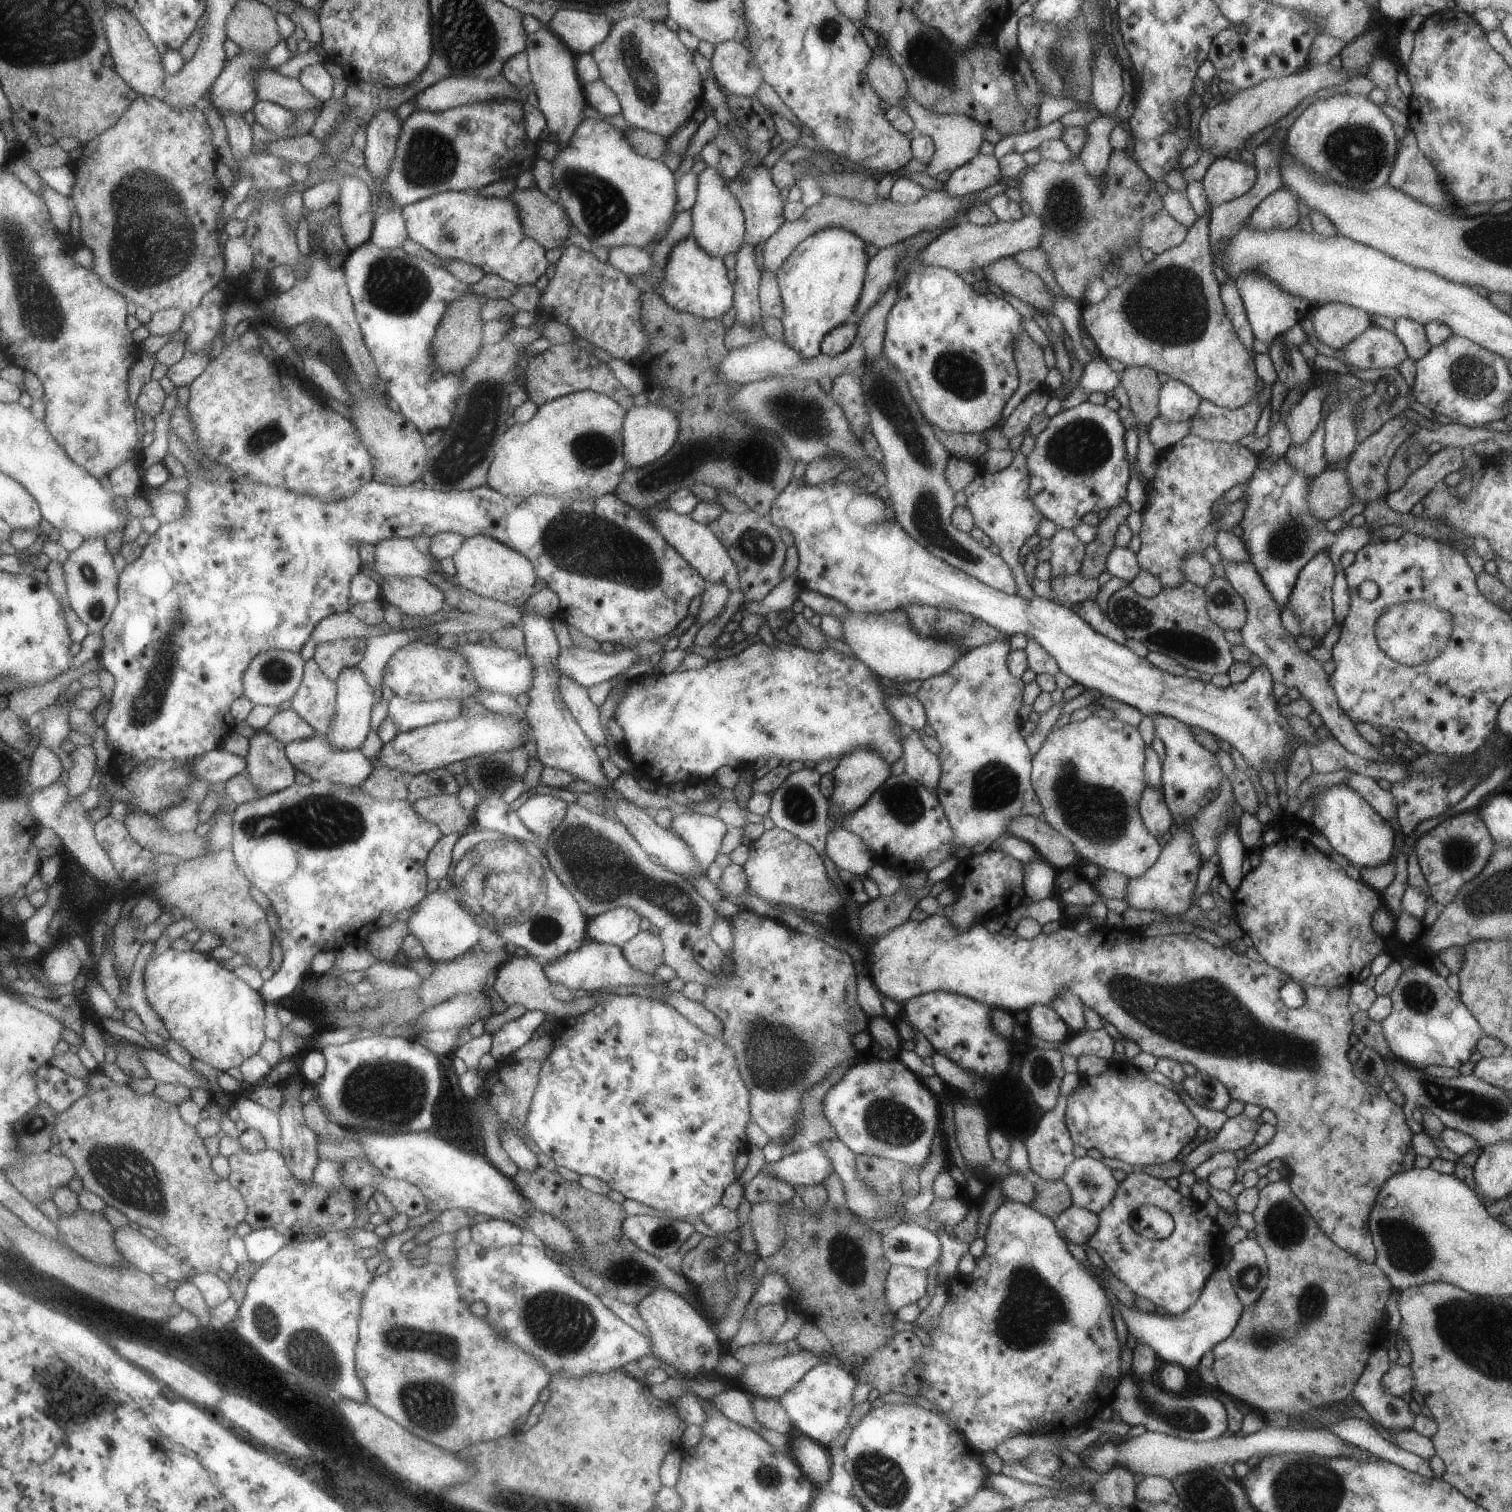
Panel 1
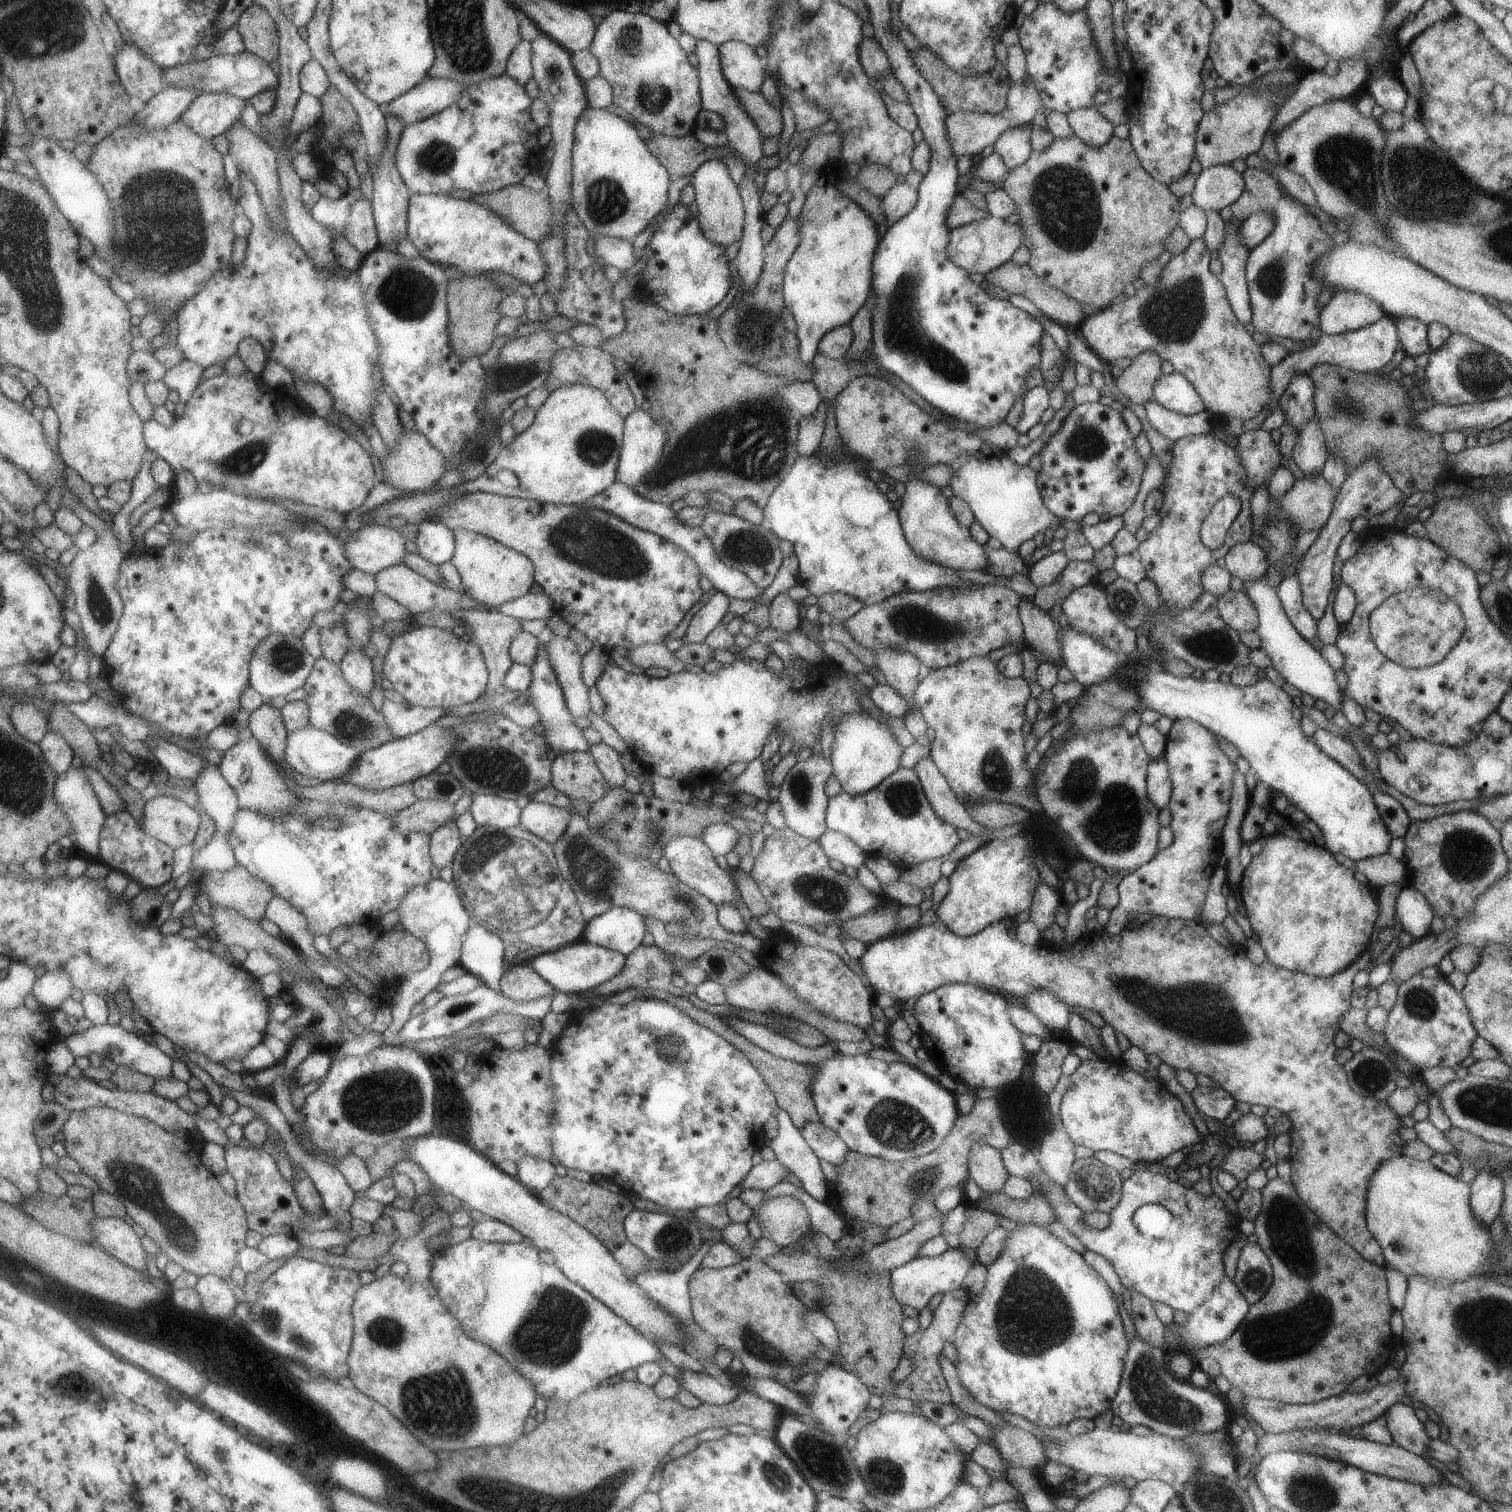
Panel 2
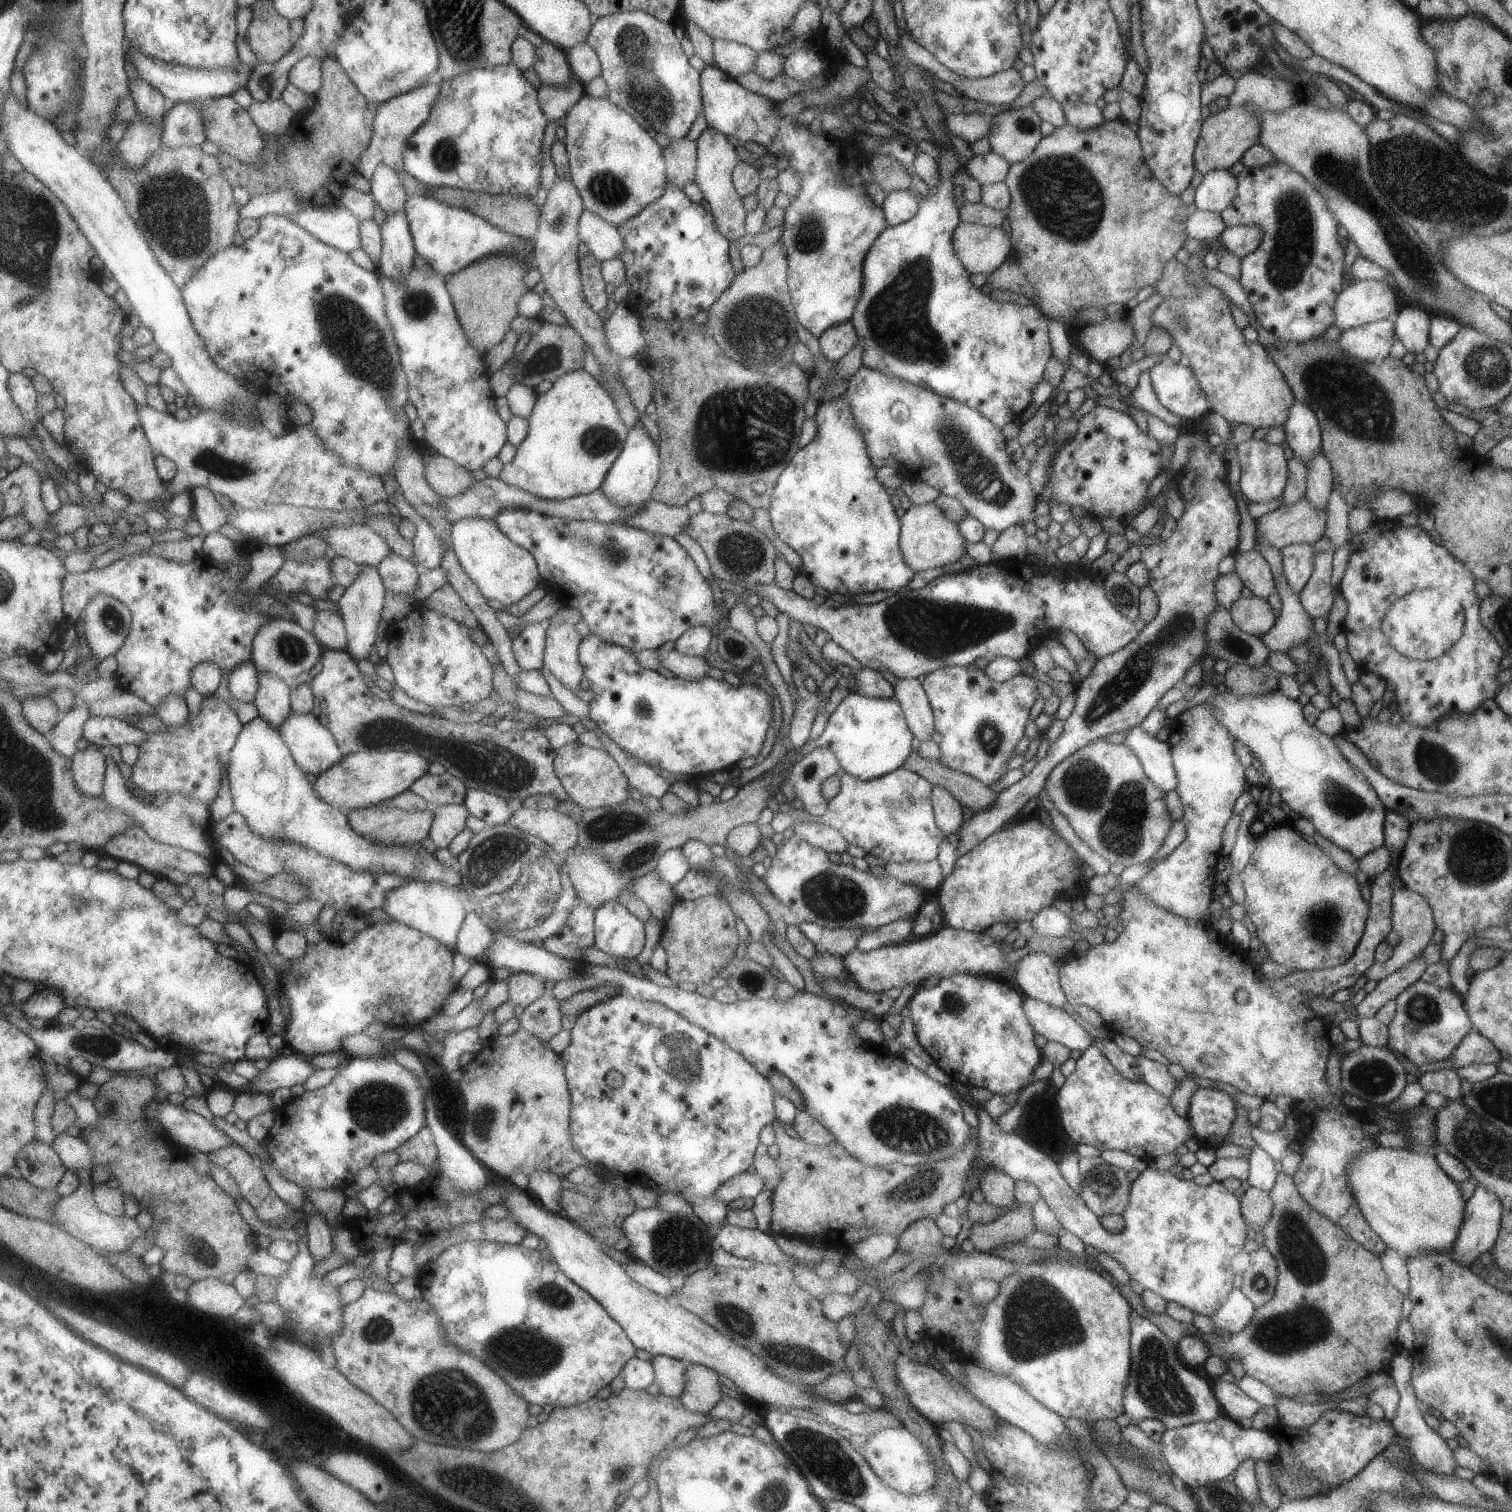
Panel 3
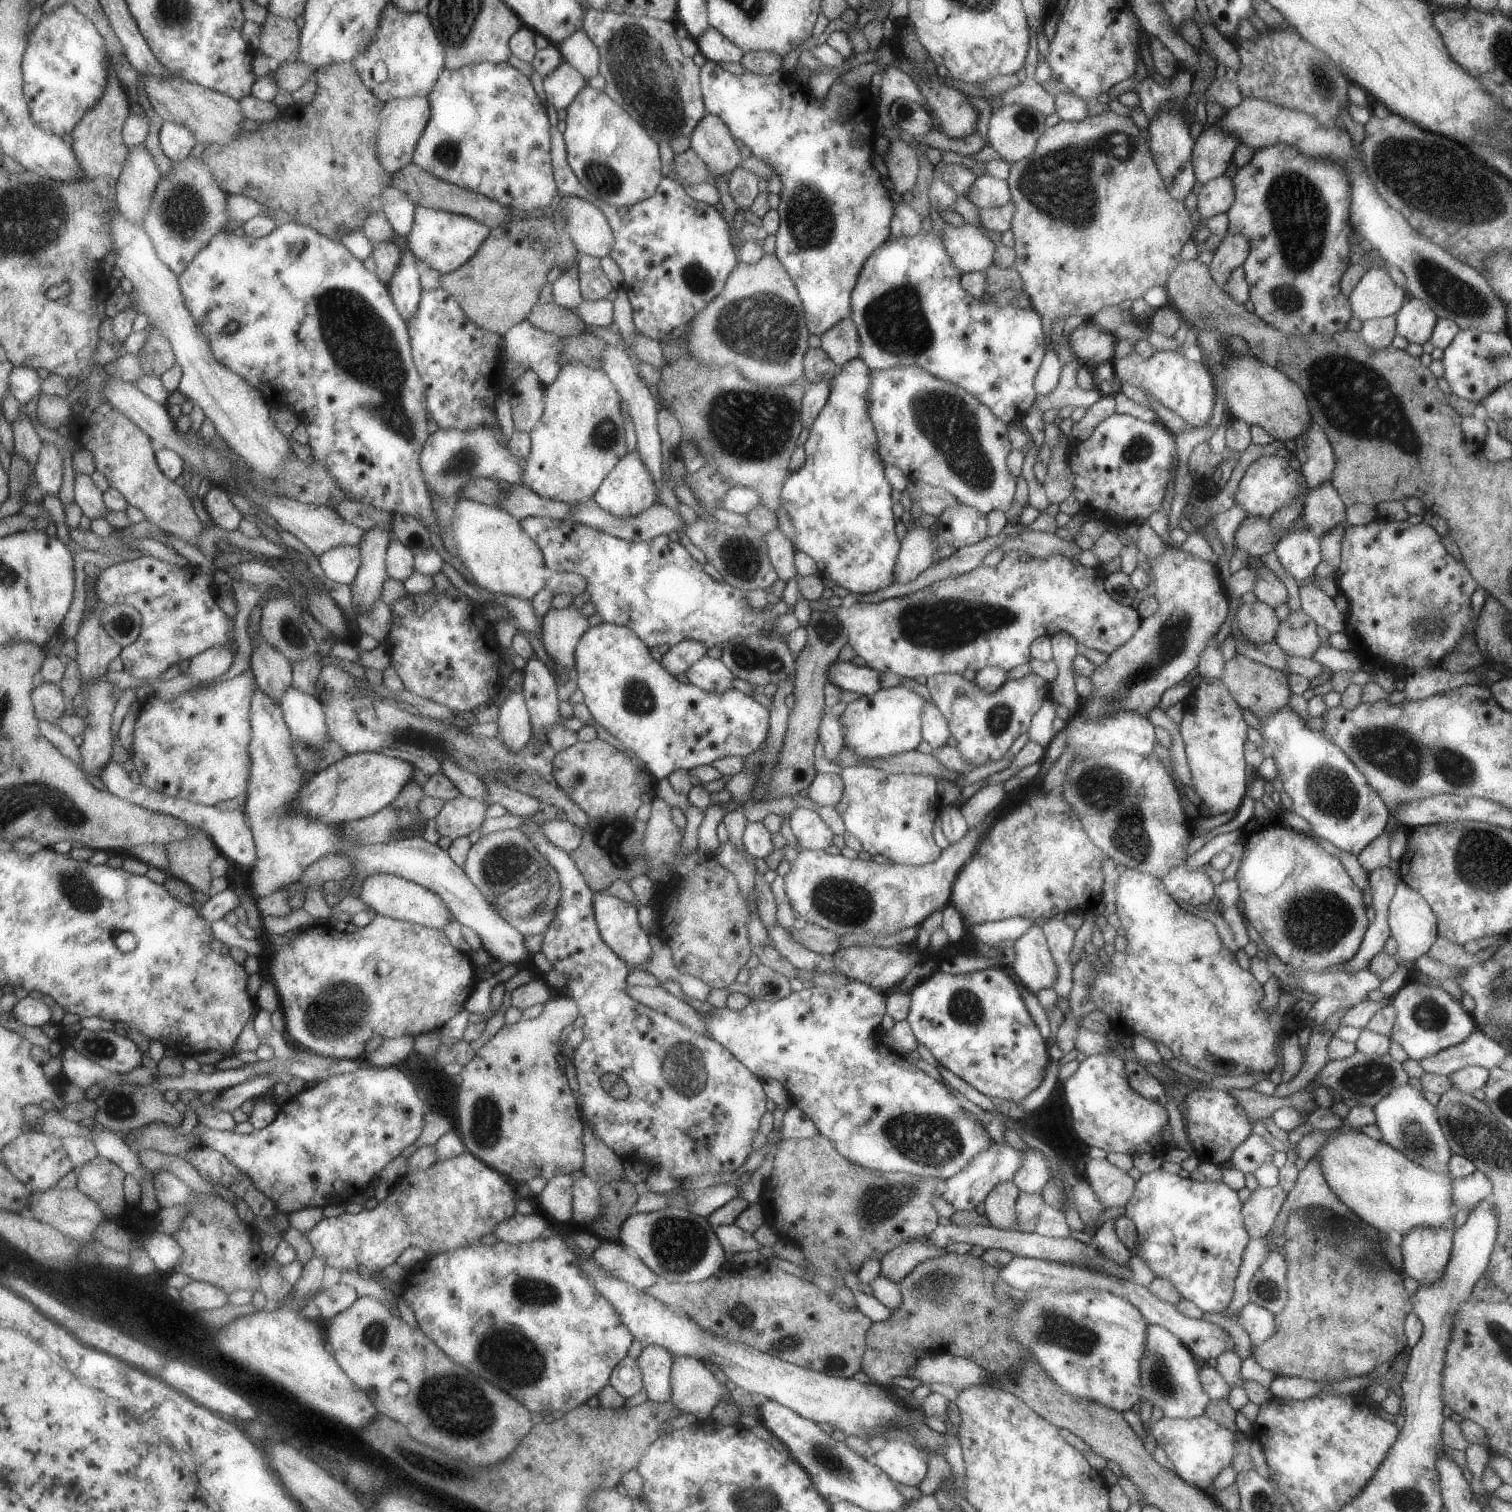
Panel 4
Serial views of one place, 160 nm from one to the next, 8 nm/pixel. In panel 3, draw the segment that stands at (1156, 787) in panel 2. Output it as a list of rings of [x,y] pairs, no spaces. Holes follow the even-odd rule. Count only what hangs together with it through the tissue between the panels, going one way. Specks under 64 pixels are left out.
[[[1140,725],[1129,729],[1123,744],[1141,761],[1150,781],[1166,794],[1178,787],[1179,781],[1173,766],[1171,746],[1145,733]]]

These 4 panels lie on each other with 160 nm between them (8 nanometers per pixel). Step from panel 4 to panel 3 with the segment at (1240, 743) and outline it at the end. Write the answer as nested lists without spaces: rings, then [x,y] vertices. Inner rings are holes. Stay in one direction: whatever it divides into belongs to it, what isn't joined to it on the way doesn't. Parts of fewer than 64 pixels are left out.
[[[1212,702],[1195,705],[1194,708],[1182,712],[1172,722],[1168,744],[1171,746],[1173,766],[1179,781],[1176,788],[1184,806],[1183,823],[1187,828],[1187,837],[1182,844],[1169,854],[1168,858],[1160,862],[1145,878],[1135,883],[1152,902],[1174,914],[1197,921],[1208,921],[1210,911],[1208,906],[1215,896],[1215,874],[1222,852],[1222,832],[1236,803],[1236,800],[1248,790],[1250,784],[1244,775],[1245,769],[1235,752],[1236,740],[1232,734],[1217,720]]]

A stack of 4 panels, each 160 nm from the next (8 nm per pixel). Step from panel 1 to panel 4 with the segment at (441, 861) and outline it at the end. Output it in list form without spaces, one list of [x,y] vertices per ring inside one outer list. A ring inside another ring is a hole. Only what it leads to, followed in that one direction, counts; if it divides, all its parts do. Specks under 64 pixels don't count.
[[[464,796],[446,801],[442,812],[436,816],[438,833],[450,840],[468,837],[484,823],[487,808],[484,802]]]

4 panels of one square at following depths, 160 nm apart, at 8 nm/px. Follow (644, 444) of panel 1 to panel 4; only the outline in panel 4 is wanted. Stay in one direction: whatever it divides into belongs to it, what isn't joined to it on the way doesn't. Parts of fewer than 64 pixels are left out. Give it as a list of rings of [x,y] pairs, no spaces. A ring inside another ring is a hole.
[[[633,450],[610,470],[610,474],[604,478],[593,498],[597,505],[606,512],[626,518],[626,516],[636,516],[653,506],[658,501],[658,492],[650,470],[646,468],[646,464],[640,458],[640,452]]]

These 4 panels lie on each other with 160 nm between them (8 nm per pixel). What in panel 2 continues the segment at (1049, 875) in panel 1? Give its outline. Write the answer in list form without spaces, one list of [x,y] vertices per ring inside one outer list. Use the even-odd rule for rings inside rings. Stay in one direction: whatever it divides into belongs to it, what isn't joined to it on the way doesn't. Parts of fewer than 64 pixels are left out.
[[[1040,882],[1034,891],[1029,919],[1043,932],[1054,924],[1056,911],[1062,904],[1064,904],[1062,894],[1050,888],[1048,884]]]

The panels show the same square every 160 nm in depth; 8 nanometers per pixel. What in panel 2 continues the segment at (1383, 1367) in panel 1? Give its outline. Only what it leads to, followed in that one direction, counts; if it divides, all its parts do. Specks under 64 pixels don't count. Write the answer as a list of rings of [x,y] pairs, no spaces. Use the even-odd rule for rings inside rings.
[[[1402,1404],[1392,1405],[1384,1415],[1398,1446],[1412,1454],[1430,1459],[1428,1443],[1432,1438],[1427,1433],[1425,1424],[1414,1413],[1414,1408]]]

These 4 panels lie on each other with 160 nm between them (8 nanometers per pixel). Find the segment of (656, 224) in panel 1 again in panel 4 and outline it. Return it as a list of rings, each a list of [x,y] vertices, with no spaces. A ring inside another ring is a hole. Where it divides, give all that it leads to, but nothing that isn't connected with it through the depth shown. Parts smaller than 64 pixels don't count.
[[[586,85],[566,113],[564,139],[568,165],[594,198],[616,209],[628,208],[654,196],[662,178],[670,175],[670,167],[667,175],[662,168],[659,145],[605,91]]]

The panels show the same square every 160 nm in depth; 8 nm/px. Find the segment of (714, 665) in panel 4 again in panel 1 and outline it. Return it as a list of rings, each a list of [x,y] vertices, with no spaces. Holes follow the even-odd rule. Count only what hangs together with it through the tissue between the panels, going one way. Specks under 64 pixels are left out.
[[[572,647],[560,648],[556,668],[562,675],[570,675],[578,684],[589,686],[609,681],[627,671],[639,661],[632,649],[603,653]]]

